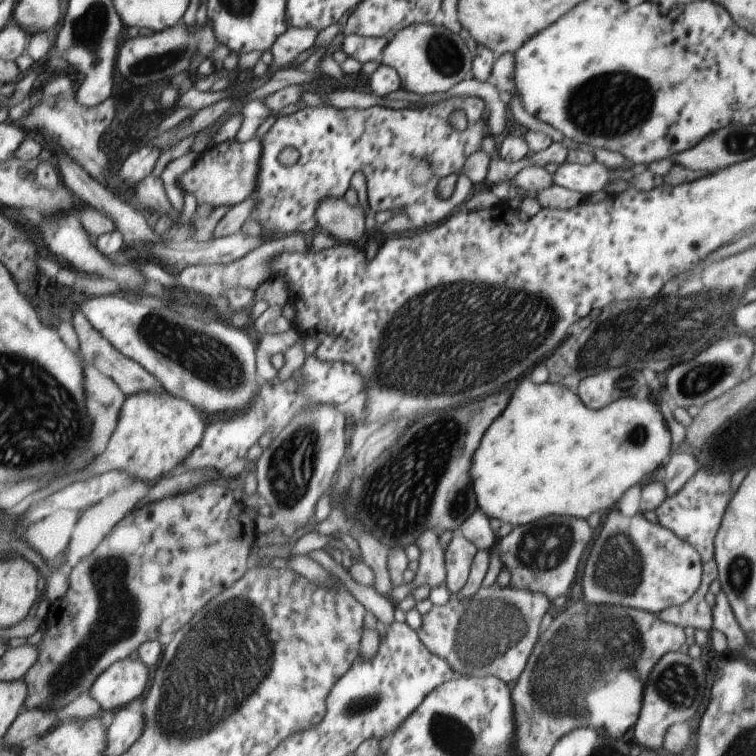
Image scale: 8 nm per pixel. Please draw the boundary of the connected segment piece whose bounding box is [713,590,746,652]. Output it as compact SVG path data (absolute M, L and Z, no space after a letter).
M720 591L715 596L714 605L714 630L722 632L726 636L726 642L728 642L728 650L740 650L744 644L746 644L746 638L744 638L744 632L740 628L729 600L724 591Z

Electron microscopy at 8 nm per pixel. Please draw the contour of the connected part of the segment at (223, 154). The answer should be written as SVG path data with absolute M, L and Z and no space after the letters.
M251 138L243 143L236 139L217 143L198 155L193 166L177 177L176 184L182 190L182 194L196 196L196 206L210 204L213 209L230 208L252 197L257 191L263 155L262 138Z

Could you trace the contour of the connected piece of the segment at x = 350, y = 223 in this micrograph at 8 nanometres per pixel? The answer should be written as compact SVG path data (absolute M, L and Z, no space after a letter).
M330 198L318 207L317 220L320 230L327 232L342 244L357 244L365 233L366 214L360 204L352 206L340 198Z

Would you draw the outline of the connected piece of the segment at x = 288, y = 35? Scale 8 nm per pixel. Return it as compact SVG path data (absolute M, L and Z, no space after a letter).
M292 27L284 34L280 34L270 48L272 65L262 77L271 77L276 71L280 71L282 66L293 62L298 54L312 48L318 33L318 30L312 30L312 28Z

